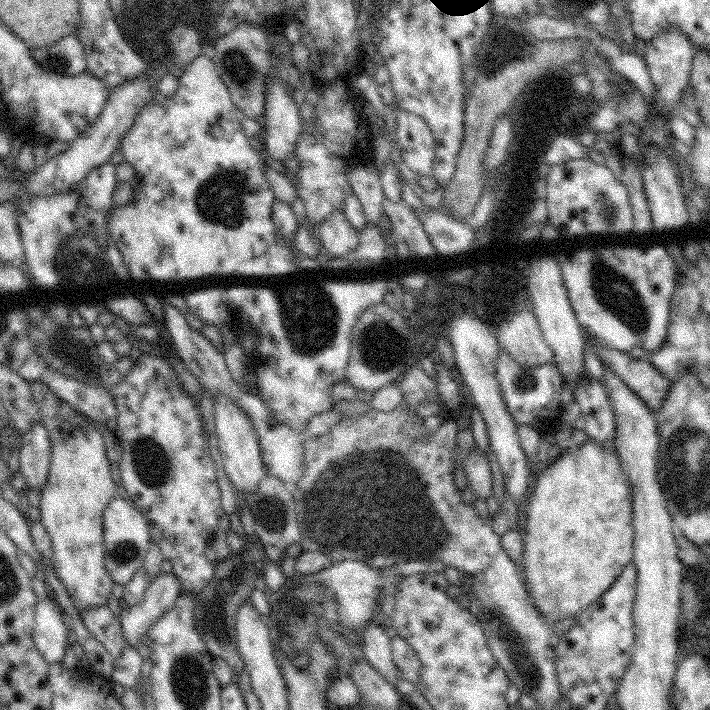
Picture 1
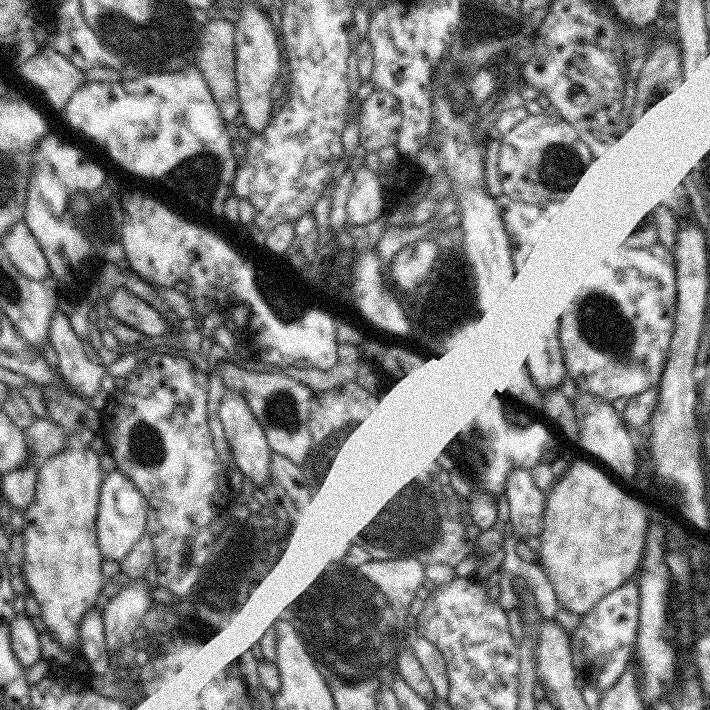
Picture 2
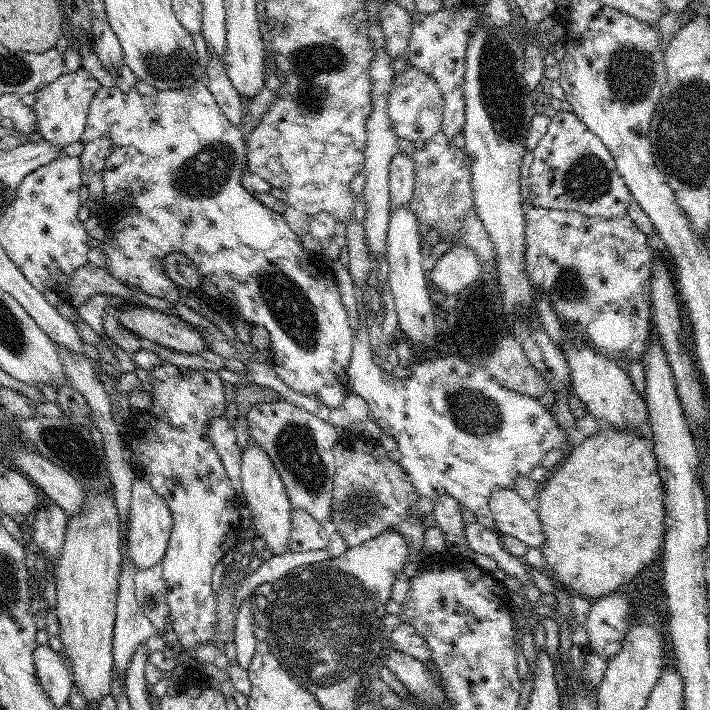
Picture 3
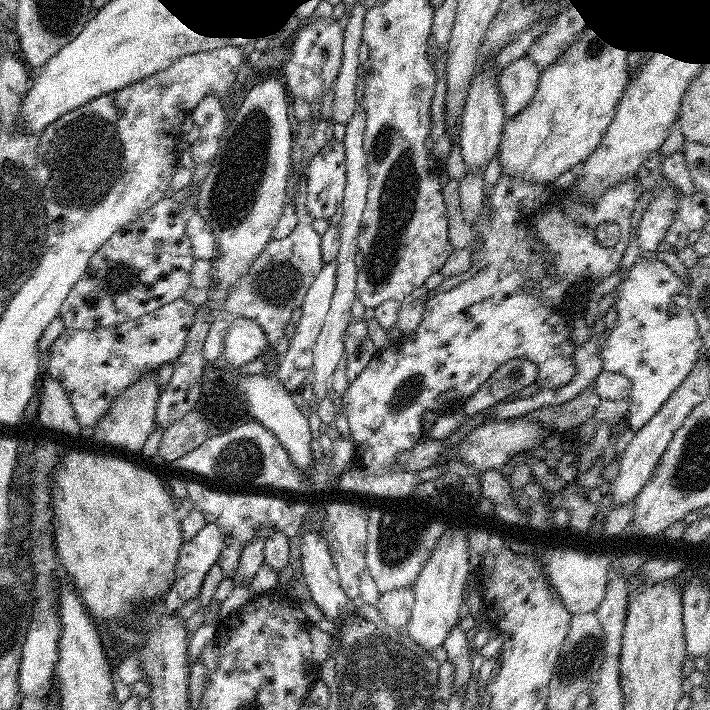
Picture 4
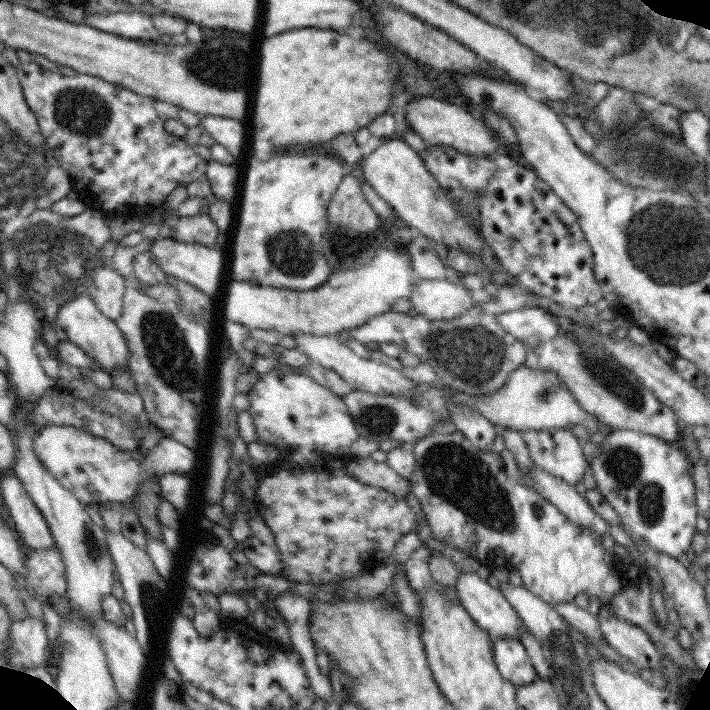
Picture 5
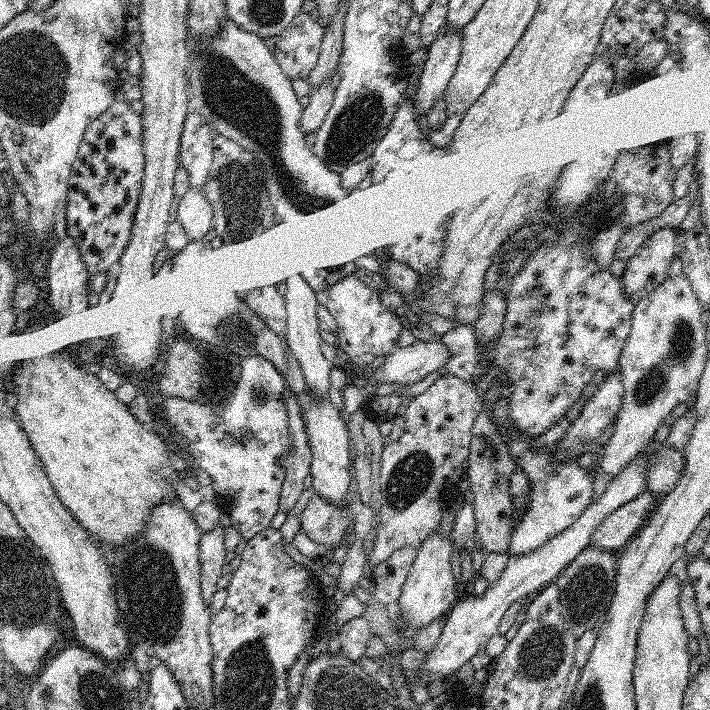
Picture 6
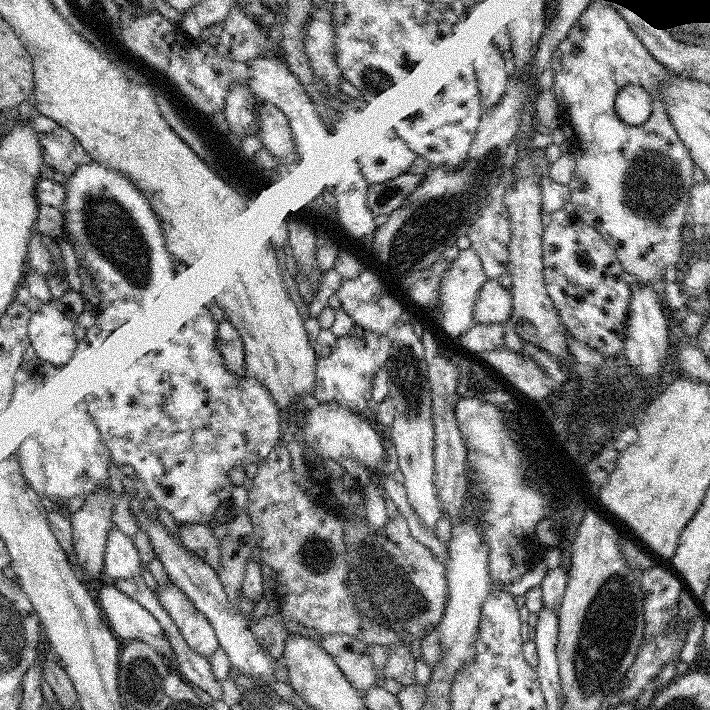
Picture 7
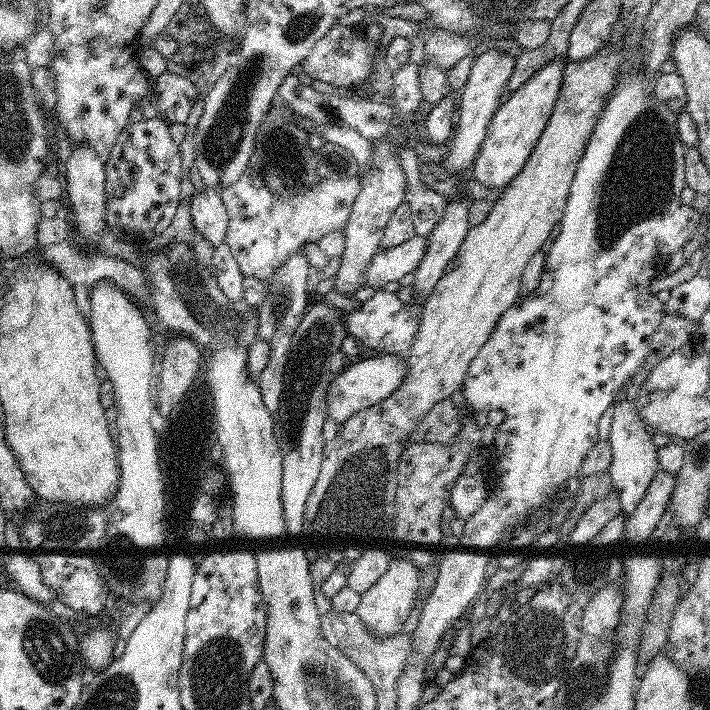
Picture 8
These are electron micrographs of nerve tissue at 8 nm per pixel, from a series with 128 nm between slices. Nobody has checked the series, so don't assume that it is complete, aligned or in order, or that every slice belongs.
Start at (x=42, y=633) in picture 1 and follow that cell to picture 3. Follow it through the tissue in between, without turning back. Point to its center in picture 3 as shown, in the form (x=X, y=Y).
(x=50, y=675)

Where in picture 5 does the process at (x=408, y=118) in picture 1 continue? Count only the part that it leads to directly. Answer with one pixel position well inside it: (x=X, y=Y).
(x=556, y=451)

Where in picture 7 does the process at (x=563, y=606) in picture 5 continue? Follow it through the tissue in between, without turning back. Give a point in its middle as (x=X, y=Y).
(x=237, y=113)

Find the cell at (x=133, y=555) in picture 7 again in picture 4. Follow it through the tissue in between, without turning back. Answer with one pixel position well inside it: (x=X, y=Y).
(x=693, y=470)

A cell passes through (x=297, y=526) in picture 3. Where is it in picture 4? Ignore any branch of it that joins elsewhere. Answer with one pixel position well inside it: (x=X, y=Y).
(x=396, y=610)

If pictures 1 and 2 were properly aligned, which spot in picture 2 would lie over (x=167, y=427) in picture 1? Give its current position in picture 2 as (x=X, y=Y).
(x=167, y=407)

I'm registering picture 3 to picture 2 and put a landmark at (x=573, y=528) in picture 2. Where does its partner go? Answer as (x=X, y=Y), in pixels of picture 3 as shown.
(x=571, y=528)

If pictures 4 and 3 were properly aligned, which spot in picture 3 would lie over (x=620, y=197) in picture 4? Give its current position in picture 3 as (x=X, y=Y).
(x=102, y=106)

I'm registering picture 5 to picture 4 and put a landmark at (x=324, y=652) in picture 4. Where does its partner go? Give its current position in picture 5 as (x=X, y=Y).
(x=105, y=218)

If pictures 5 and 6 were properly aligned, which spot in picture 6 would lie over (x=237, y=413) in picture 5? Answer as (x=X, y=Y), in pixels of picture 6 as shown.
(x=391, y=358)

